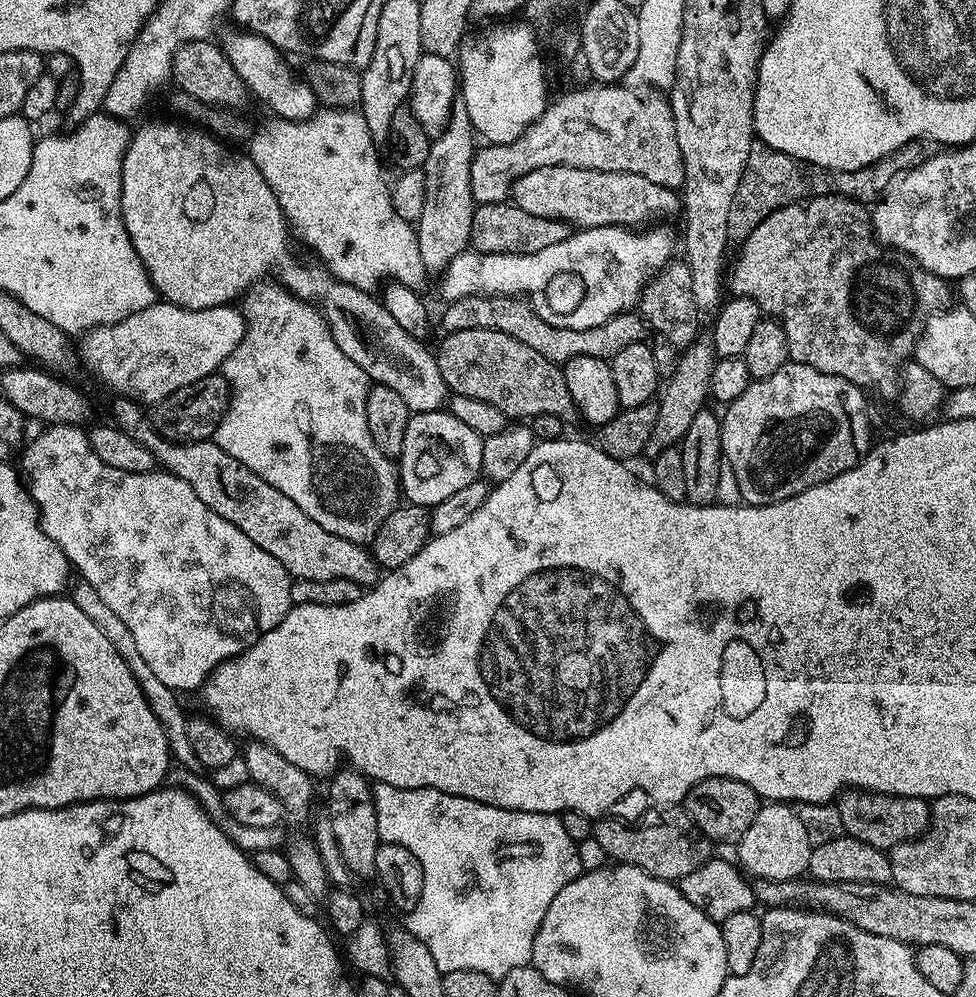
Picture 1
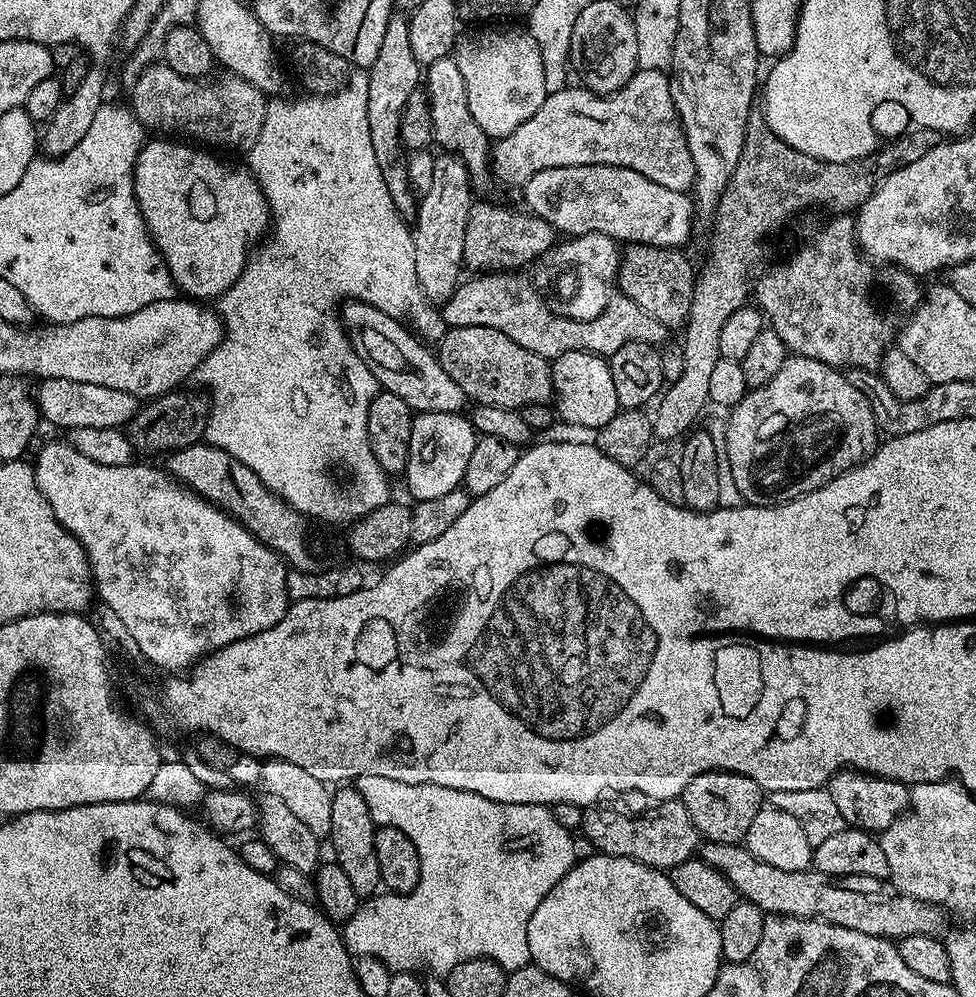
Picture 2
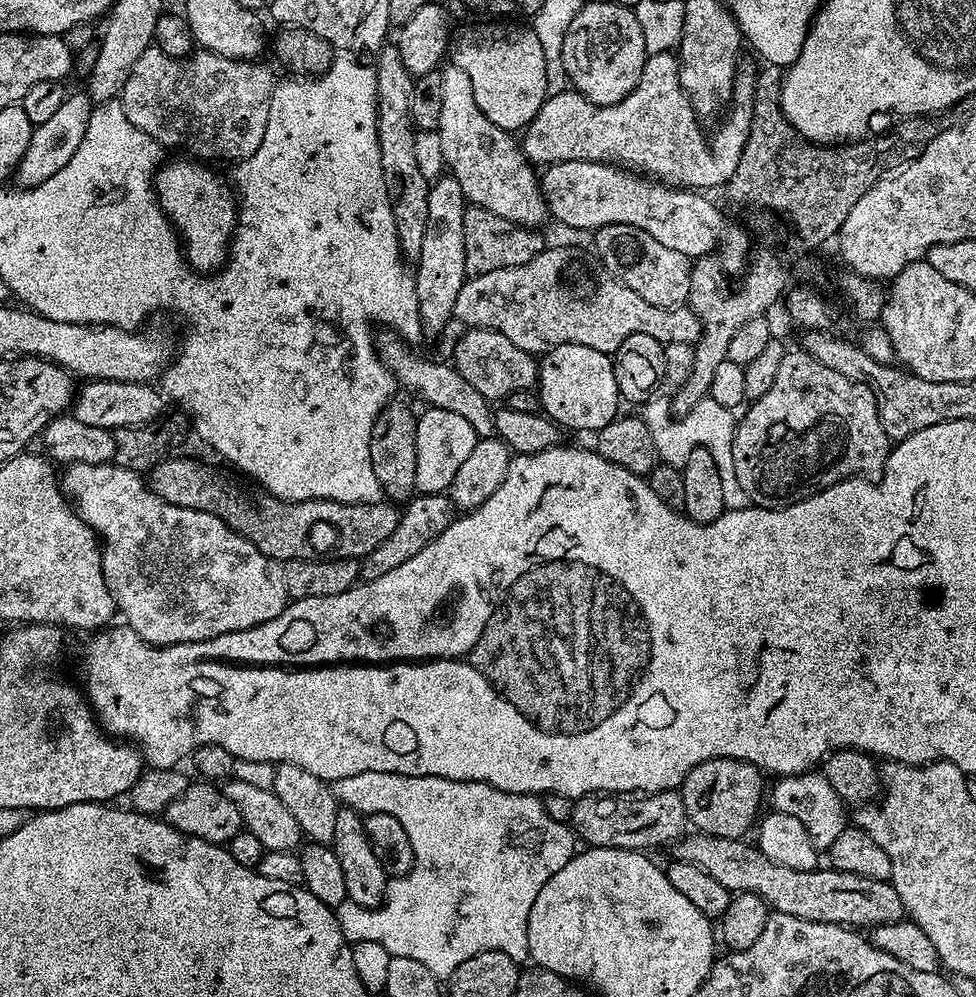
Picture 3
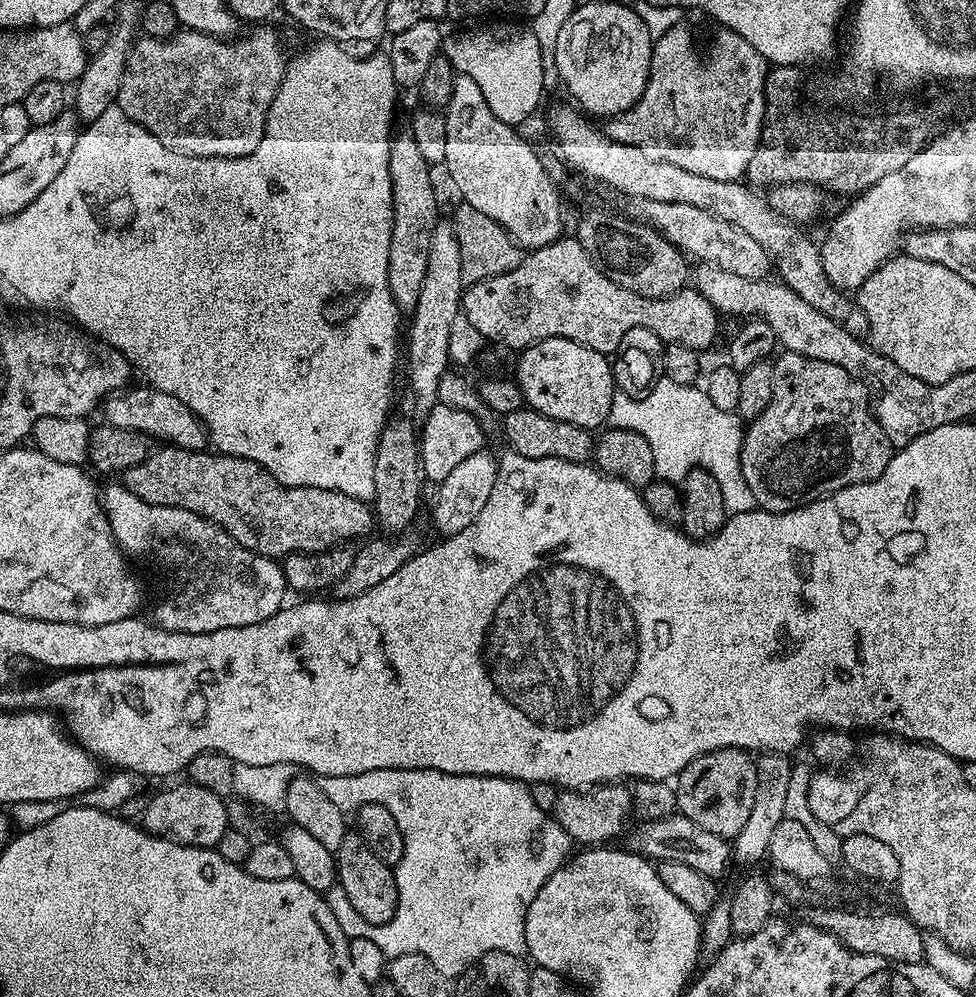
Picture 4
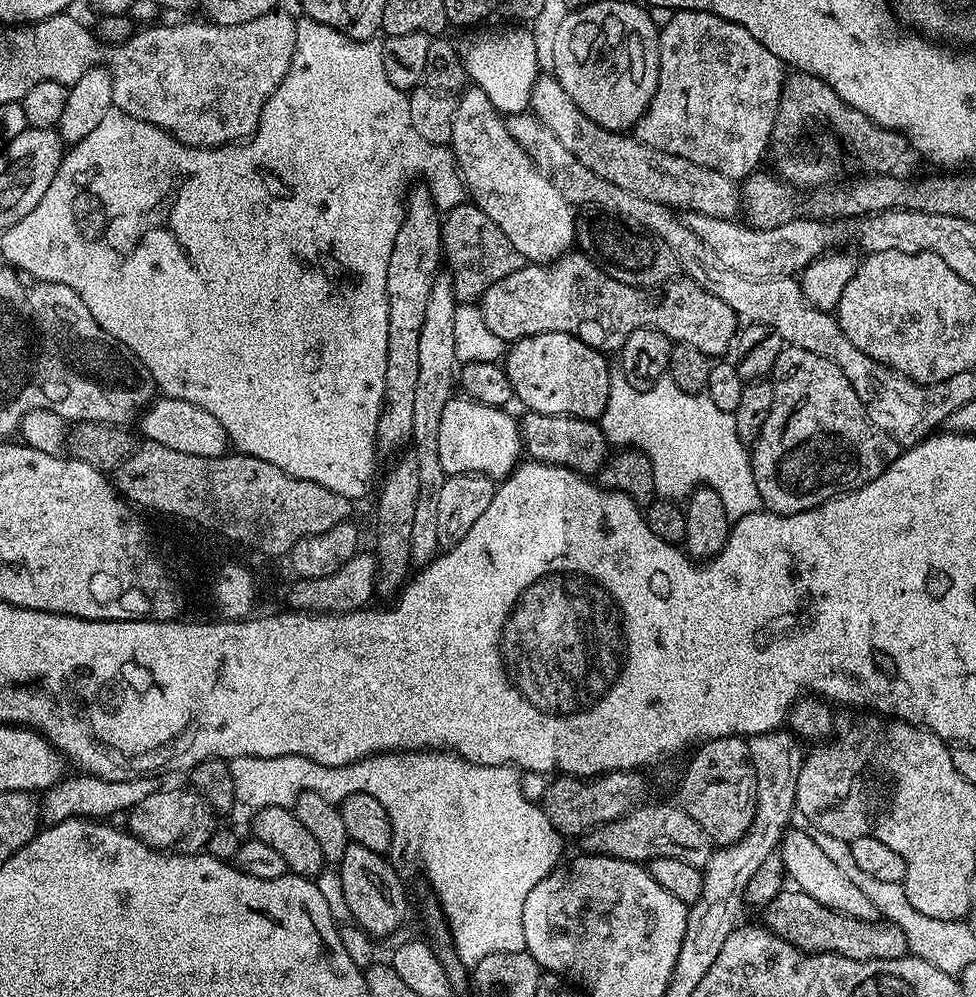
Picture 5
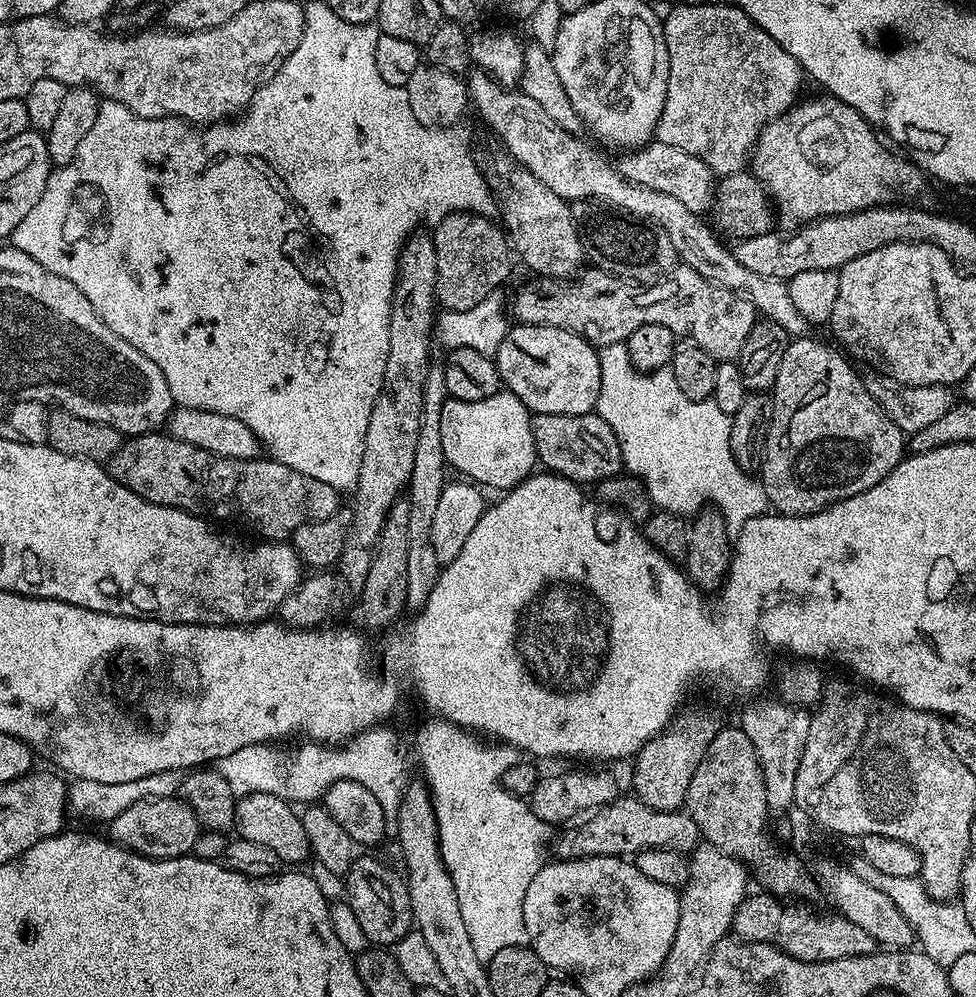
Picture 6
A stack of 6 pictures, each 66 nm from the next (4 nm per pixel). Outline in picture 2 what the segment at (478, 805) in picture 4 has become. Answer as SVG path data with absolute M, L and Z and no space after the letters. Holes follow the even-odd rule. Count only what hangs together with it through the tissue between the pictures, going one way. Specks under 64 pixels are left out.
M375 774L360 776L354 781L354 786L366 800L366 806L370 806L370 818L382 828L397 828L414 842L414 850L418 850L420 859L420 877L418 886L414 886L412 892L399 893L385 891L377 895L375 899L368 898L360 902L354 914L342 924L344 945L353 957L380 959L391 970L404 970L415 960L421 960L428 968L433 968L433 973L447 974L467 960L492 960L509 973L517 972L519 968L525 968L530 963L532 955L530 946L526 942L526 930L530 926L530 918L534 910L538 910L538 904L558 882L562 882L564 875L568 873L578 862L576 856L576 844L572 841L573 833L554 818L551 807L542 804L507 804L506 802L490 802L490 798L482 798L482 794L470 794L466 790L450 790L450 786L434 786L433 784L411 784L410 782L394 782L394 778L381 778Z

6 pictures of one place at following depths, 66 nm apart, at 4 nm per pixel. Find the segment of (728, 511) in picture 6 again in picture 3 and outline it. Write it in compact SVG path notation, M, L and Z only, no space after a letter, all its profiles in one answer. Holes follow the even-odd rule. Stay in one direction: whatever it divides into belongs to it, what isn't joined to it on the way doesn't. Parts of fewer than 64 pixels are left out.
M653 398L643 405L642 419L646 422L646 426L650 426L656 455L663 463L683 466L686 458L690 458L690 454L694 454L696 448L705 448L714 456L714 462L718 462L718 474L722 474L722 498L725 509L749 507L748 495L742 490L742 486L738 486L738 478L734 474L732 443L738 420L733 409L718 406L718 402L705 398L700 400L698 406L694 406L684 416L674 418L673 409L667 399Z

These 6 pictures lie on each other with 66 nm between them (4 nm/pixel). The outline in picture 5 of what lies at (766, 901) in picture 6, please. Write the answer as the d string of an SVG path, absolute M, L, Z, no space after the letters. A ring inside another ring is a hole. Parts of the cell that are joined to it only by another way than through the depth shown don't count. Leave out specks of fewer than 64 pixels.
M785 890L762 909L763 927L769 928L801 952L833 952L836 956L858 962L871 960L900 960L909 955L906 934L896 924L883 919L859 920L850 914L838 914L822 902L814 902L810 894L799 890Z

